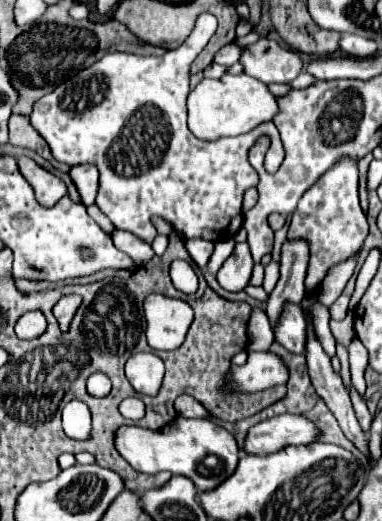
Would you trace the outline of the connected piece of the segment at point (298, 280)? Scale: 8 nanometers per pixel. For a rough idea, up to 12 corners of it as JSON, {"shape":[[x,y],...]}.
{"shape":[[304,238],[286,240],[280,280],[266,314],[276,322],[284,302],[300,304],[310,248]]}

